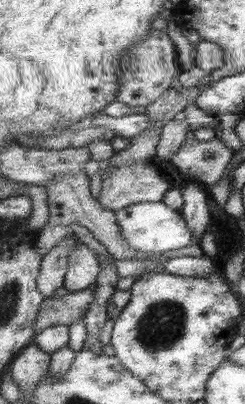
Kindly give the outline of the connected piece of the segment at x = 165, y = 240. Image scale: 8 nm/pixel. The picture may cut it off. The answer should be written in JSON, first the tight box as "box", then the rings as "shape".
{"box":[116,202,194,257],"shape":[[[137,202],[116,213],[116,222],[120,227],[120,235],[132,249],[138,250],[148,257],[157,257],[168,250],[178,250],[192,246],[194,235],[188,228],[183,213],[162,202]]]}

